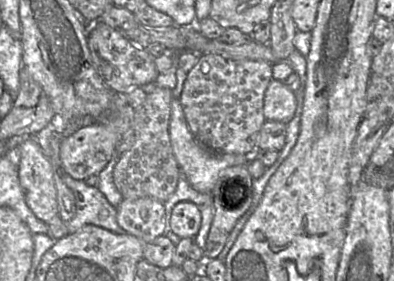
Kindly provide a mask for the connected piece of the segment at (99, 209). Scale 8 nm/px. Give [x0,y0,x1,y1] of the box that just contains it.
[64,172,127,234]

